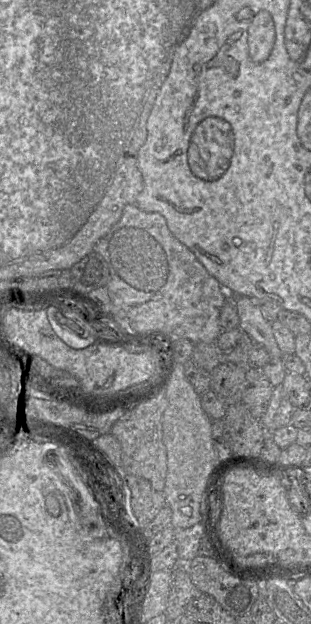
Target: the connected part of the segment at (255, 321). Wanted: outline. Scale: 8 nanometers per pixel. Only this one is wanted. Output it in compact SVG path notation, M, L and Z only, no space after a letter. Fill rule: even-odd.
M233 297L239 316L239 328L245 331L254 343L263 345L271 357L281 358L282 351L278 347L273 334L272 325L261 312L257 304L249 297Z

